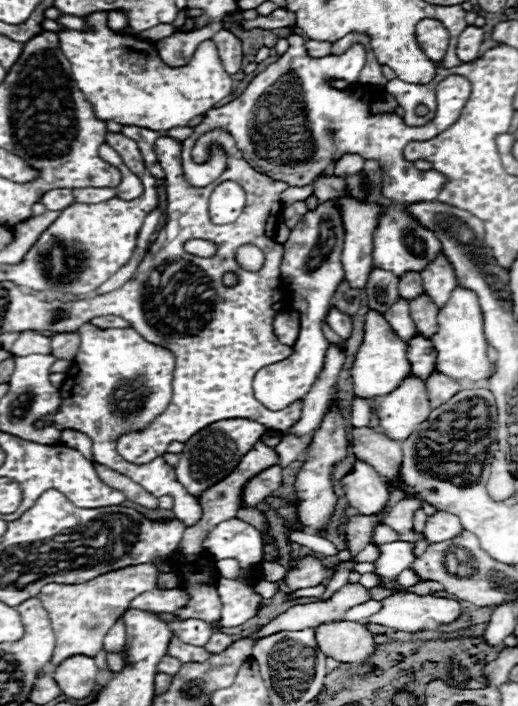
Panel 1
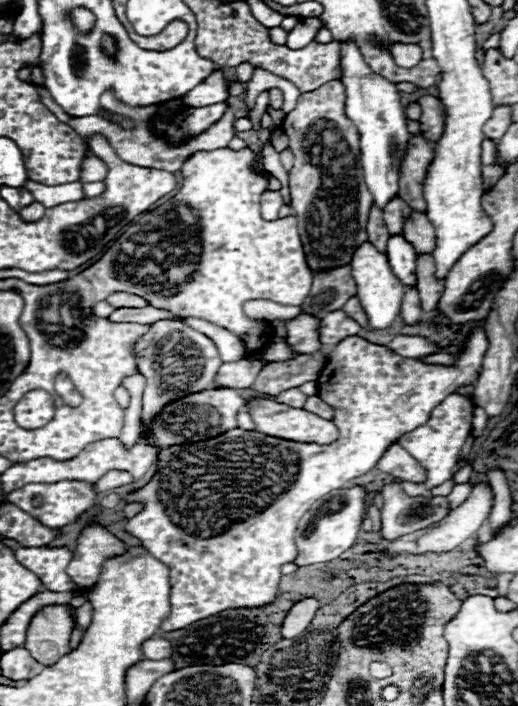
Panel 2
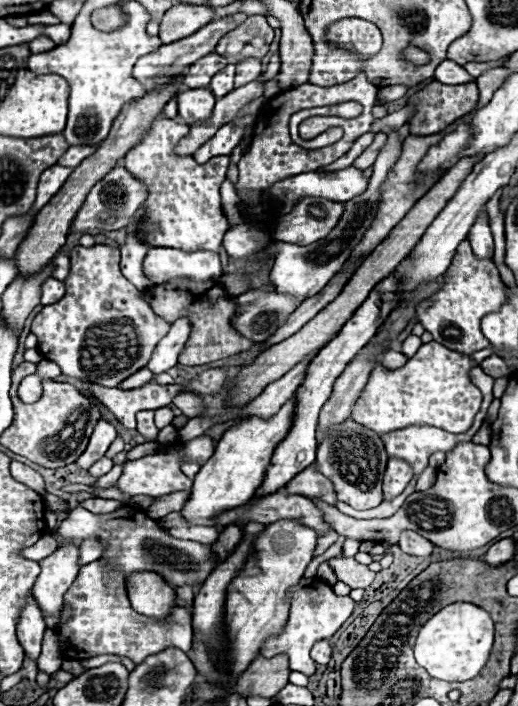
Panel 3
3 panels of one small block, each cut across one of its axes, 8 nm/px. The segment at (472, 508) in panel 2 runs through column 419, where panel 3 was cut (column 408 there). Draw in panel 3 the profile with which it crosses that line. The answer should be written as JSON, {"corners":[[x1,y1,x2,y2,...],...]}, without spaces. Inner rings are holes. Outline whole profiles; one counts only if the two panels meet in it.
{"corners":[[404,530,404,532,402,532,398,546,400,546,406,554,410,554,410,556,422,556,422,558,430,556,432,550,434,550,434,544,432,544,432,542,428,542,426,538,422,538,420,534,410,532,410,530]]}

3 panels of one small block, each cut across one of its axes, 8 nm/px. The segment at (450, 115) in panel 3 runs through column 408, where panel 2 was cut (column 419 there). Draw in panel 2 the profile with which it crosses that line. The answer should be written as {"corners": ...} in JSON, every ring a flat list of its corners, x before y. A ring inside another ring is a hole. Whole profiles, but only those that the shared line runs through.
{"corners":[[430,94,420,96,418,104,422,106,422,116,418,120,422,136,430,142,436,142,444,130,444,108,442,108,440,100]]}

